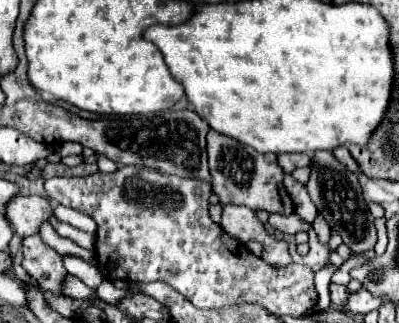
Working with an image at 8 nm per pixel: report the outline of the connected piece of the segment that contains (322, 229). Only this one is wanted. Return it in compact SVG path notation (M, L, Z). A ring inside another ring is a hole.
M318 213L318 217L316 217L316 221L312 223L312 227L316 229L316 233L318 233L318 237L320 237L320 241L322 243L326 243L328 241L328 237L330 237L330 227L328 227L328 223L324 221L324 217Z

